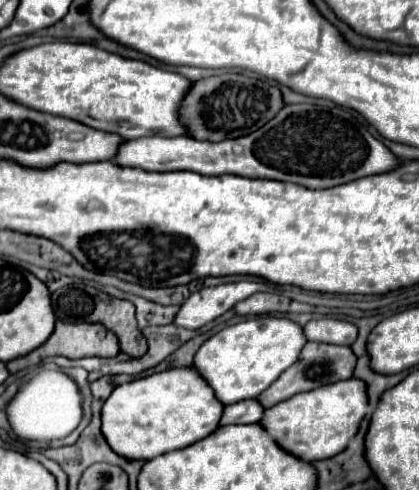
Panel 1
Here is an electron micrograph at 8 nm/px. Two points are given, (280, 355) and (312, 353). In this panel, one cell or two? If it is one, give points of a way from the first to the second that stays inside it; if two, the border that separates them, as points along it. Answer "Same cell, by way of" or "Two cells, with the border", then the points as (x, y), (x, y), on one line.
Two cells, with the border (264, 391), (285, 370), (290, 369), (292, 365), (295, 365), (295, 362), (298, 362), (300, 351), (303, 349), (303, 346), (306, 346), (308, 341)

